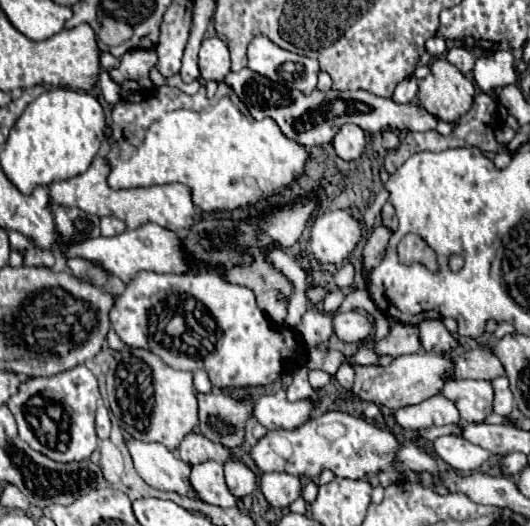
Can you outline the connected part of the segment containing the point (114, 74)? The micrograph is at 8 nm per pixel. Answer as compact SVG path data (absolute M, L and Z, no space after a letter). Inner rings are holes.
M130 50L120 58L120 66L110 70L110 78L120 86L120 100L126 98L124 84L128 80L136 80L140 88L148 90L154 88L150 80L150 70L156 66L156 52L154 50Z

